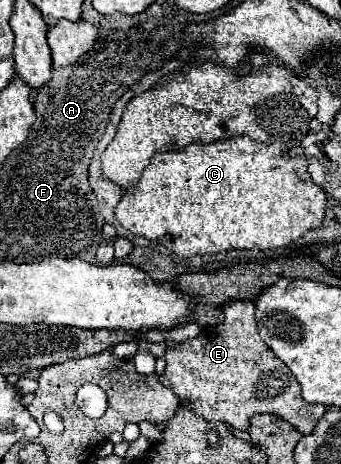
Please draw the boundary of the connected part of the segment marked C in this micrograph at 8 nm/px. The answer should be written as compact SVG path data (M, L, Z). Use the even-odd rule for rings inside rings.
M245 135L215 143L191 143L181 151L165 151L151 159L139 183L125 191L115 207L115 219L133 235L157 241L187 259L193 255L215 255L231 249L277 249L287 247L307 231L319 229L325 215L325 191L311 181L307 161L299 145L257 143Z

